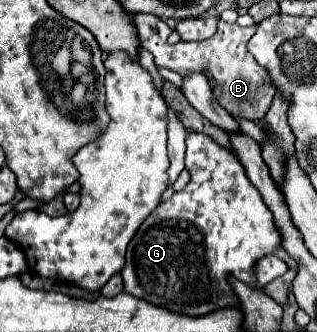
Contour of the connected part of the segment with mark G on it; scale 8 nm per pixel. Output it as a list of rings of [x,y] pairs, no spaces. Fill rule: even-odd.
[[[194,130],[186,132],[186,170],[192,178],[182,192],[172,194],[170,202],[162,202],[142,222],[136,236],[128,244],[126,264],[120,274],[124,280],[124,292],[172,312],[202,316],[212,310],[238,304],[226,276],[232,274],[246,284],[254,284],[252,266],[258,258],[270,254],[280,244],[280,234],[274,228],[272,212],[262,202],[258,190],[250,184],[238,158],[230,150],[224,150],[220,144],[212,142],[206,134],[196,134]]]

